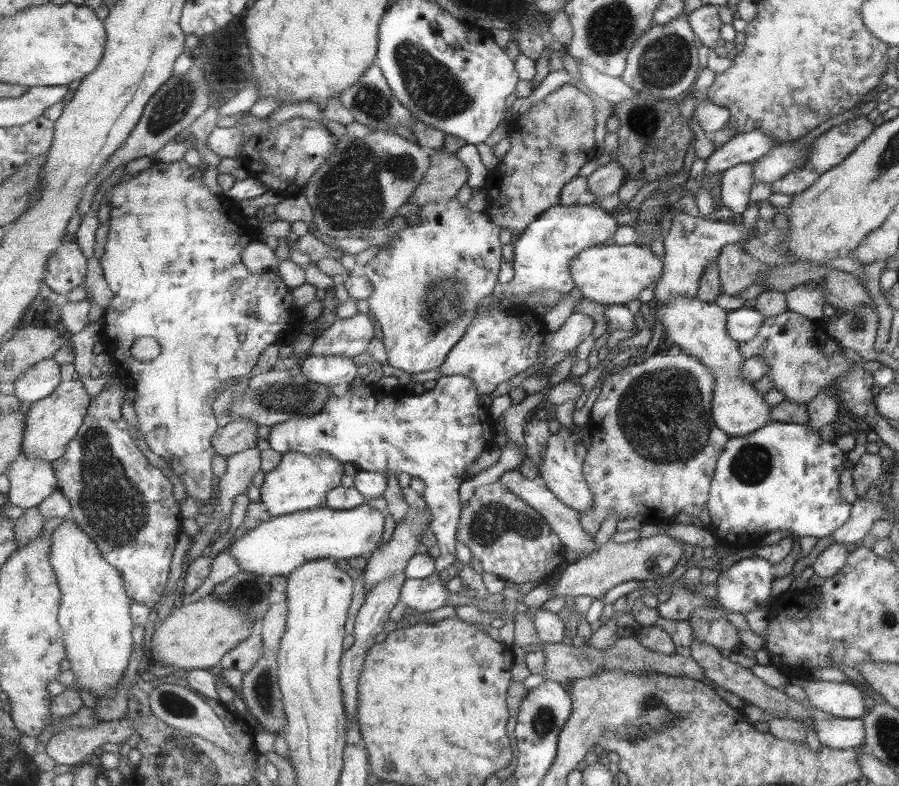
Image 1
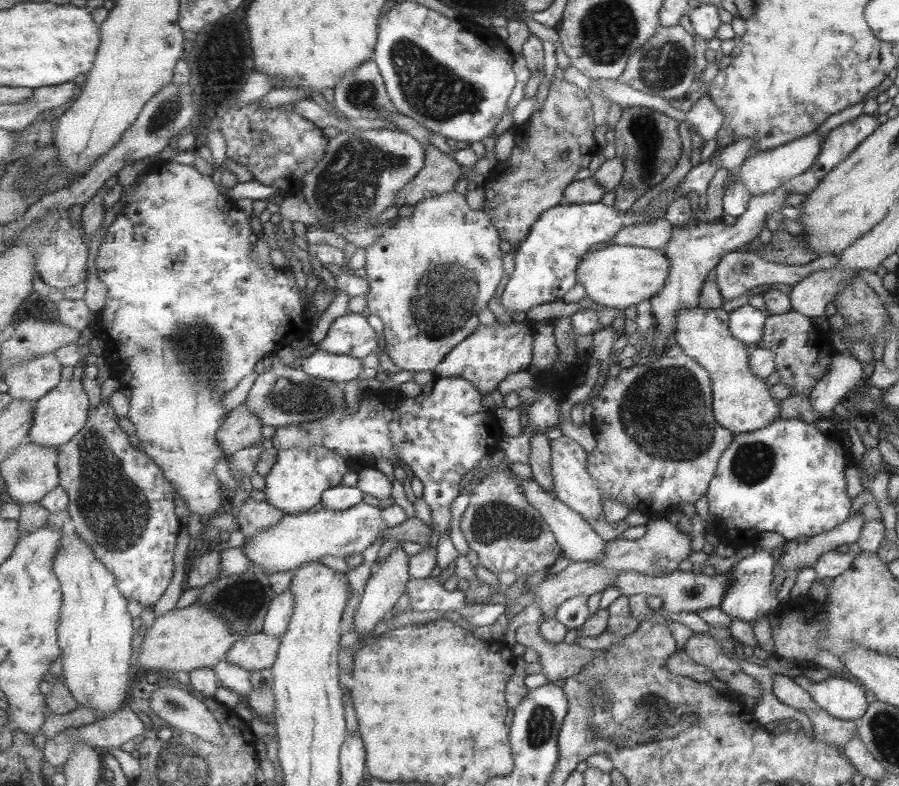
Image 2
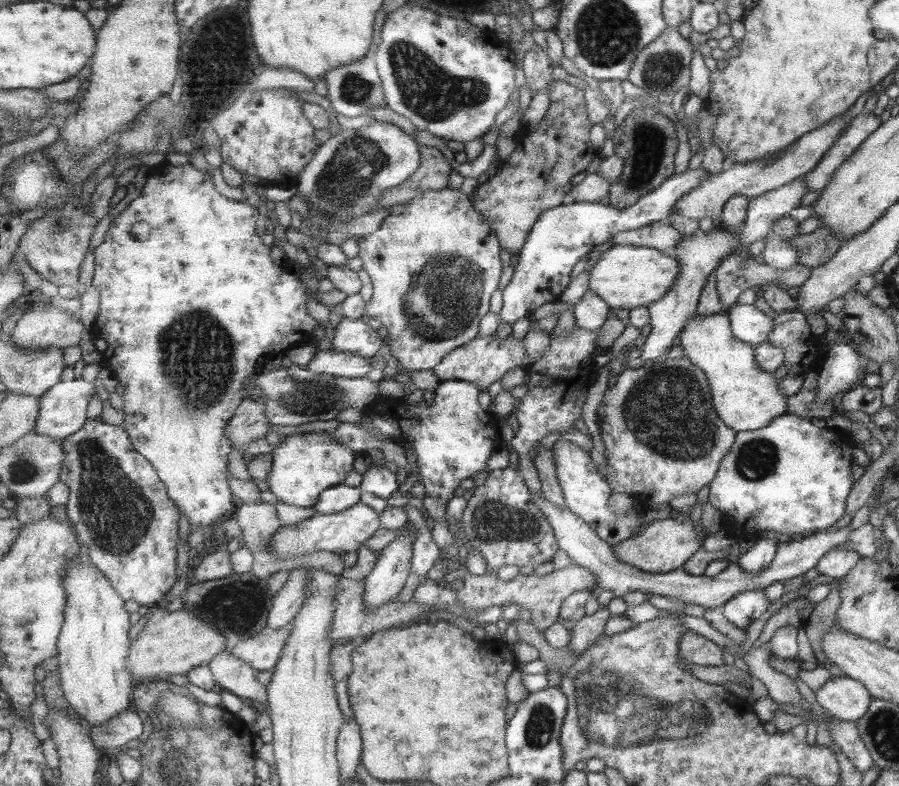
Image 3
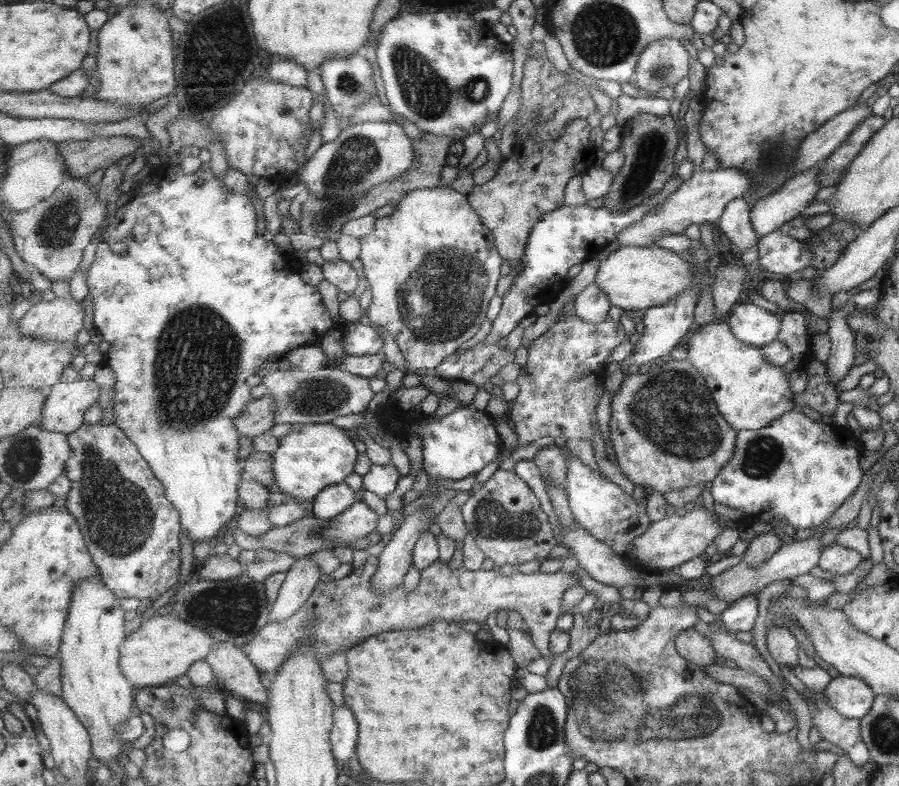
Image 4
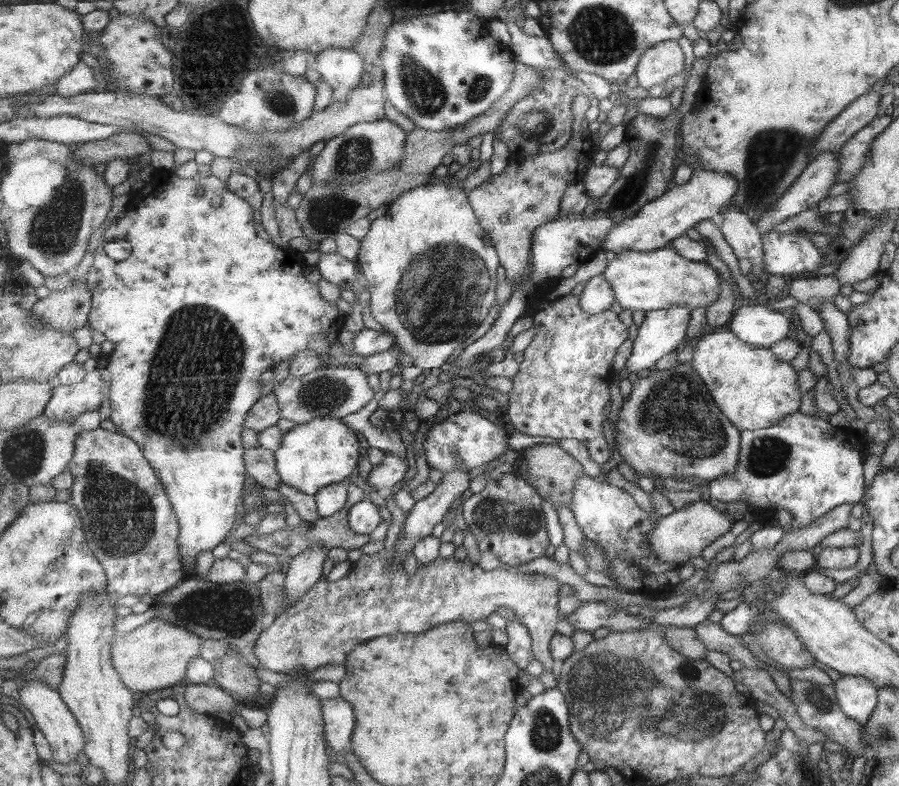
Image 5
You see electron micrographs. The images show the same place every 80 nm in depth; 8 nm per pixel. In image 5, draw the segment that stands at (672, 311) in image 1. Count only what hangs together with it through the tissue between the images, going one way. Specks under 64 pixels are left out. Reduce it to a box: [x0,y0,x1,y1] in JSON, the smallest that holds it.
[691,327,799,432]

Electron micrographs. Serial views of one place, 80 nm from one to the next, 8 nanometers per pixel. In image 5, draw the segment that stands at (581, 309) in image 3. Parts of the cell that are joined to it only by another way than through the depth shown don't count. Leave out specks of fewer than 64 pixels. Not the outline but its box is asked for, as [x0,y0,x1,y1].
[580,274,615,315]

